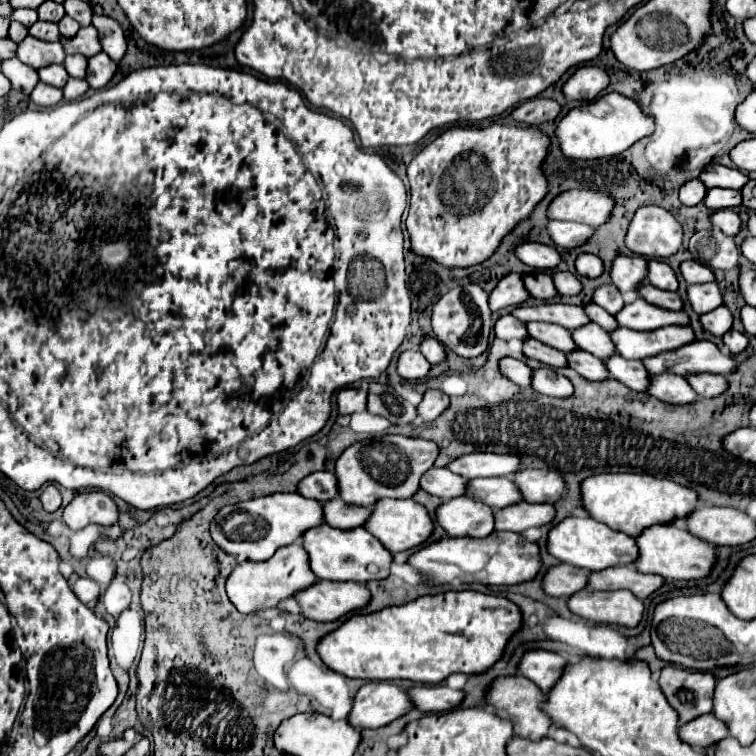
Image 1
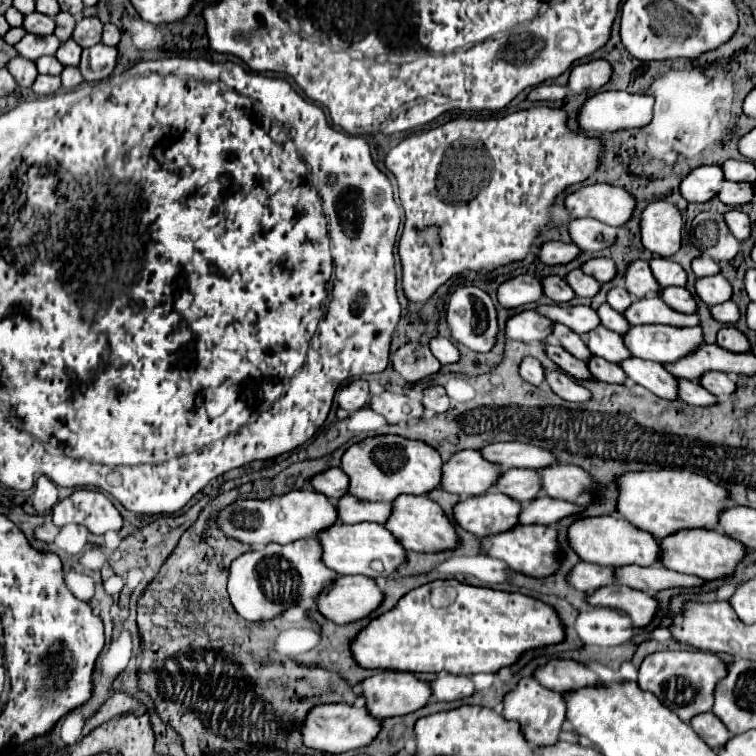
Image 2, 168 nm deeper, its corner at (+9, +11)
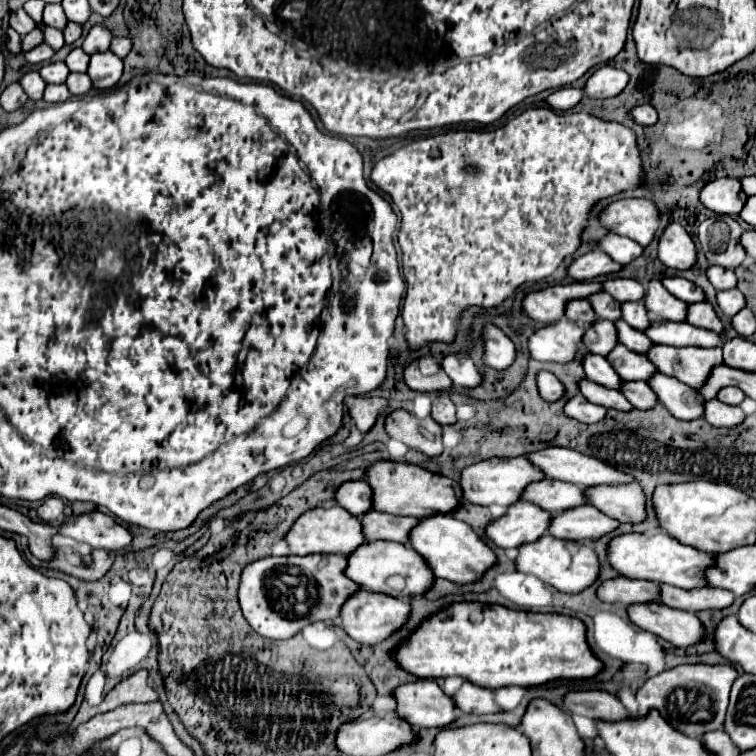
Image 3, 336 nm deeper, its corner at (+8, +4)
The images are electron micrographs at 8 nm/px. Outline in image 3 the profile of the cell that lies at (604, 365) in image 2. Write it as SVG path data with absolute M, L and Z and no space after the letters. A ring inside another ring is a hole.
M624 383L622 393L636 409L642 409L642 411L658 405L658 397L648 383Z

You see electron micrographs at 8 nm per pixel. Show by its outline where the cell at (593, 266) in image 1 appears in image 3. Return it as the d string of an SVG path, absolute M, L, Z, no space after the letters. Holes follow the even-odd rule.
M608 279L604 283L606 293L610 293L616 301L626 303L626 301L642 301L646 295L646 289L640 281L634 279Z

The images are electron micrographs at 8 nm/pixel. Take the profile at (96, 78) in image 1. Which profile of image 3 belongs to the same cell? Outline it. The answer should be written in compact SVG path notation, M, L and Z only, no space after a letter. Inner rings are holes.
M112 51L96 53L90 59L88 75L96 89L114 87L118 83L118 79L122 77L122 59L116 57Z

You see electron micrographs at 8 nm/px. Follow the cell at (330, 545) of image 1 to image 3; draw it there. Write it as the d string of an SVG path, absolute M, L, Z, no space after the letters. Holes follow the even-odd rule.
M366 543L366 545L360 545L358 551L348 557L346 575L354 583L360 583L360 587L366 591L378 591L378 593L386 593L386 595L394 595L394 597L398 597L398 595L406 595L406 597L424 595L428 589L432 589L432 585L436 581L434 571L426 563L426 559L420 553L416 553L412 547L404 547L400 543ZM392 575L404 577L406 587L402 591L394 591L392 587L388 587L386 579Z

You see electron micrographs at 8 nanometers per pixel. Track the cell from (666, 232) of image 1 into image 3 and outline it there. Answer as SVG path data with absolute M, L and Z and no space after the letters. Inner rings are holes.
M670 223L662 233L658 257L666 267L678 271L686 271L696 265L696 245L680 223Z

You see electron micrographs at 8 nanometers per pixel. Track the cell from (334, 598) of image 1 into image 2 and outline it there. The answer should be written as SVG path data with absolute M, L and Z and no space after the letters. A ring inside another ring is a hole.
M339 576L333 580L333 586L321 590L315 598L317 610L337 624L365 618L381 602L383 592L367 576Z

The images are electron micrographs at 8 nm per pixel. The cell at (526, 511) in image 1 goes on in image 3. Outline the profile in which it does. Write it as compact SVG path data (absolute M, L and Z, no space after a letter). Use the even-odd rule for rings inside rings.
M594 505L576 507L572 511L564 511L552 519L552 527L548 529L550 535L558 539L572 539L582 541L590 539L596 541L620 527L620 521L604 515Z

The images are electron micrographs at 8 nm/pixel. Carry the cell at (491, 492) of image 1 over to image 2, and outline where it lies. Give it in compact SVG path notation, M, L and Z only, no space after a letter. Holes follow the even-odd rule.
M511 468L503 470L503 476L497 478L495 486L497 492L507 494L509 498L517 502L529 502L541 494L541 482L537 470L525 470L525 468Z

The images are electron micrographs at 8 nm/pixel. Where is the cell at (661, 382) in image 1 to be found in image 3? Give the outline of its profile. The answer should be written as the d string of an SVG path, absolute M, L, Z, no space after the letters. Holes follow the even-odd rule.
M718 399L706 401L706 413L704 419L712 423L714 427L736 427L744 421L744 411L740 407L732 407L726 403L720 403Z

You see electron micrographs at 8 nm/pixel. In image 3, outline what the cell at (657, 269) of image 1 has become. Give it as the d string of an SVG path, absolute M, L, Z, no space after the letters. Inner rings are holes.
M666 277L662 281L662 285L674 297L678 297L678 299L682 299L686 303L700 303L700 301L704 301L704 291L698 285L694 285L692 281L684 279L684 277Z

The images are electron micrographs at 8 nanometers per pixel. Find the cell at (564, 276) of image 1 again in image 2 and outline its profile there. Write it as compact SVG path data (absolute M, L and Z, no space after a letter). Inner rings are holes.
M571 270L567 276L565 276L567 284L575 290L577 296L595 296L597 290L599 290L599 282L595 282L591 276L583 274L581 270Z

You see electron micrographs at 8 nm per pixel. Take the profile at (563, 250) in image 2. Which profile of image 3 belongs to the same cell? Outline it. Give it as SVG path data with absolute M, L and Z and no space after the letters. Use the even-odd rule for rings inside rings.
M596 249L592 253L586 253L582 257L578 257L570 267L568 267L568 275L576 281L588 281L600 275L612 275L618 273L622 269L620 263L612 261L604 251Z

